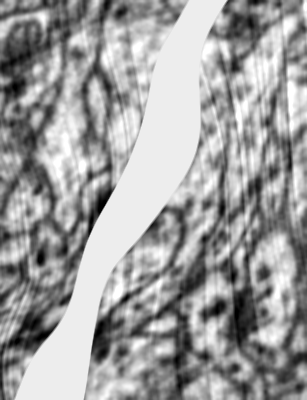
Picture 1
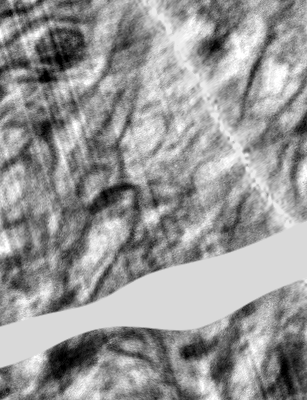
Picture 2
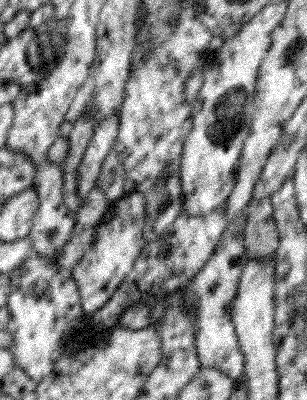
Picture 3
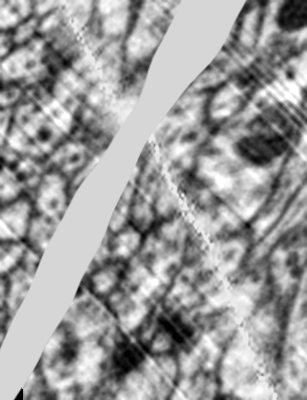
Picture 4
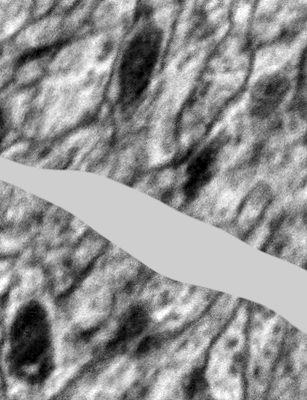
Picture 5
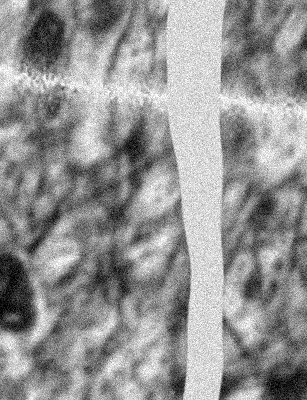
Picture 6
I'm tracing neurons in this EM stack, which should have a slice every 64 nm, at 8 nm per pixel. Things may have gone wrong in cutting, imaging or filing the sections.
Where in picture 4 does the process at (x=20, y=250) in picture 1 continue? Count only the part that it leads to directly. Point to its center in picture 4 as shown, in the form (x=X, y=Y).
(x=8, y=256)

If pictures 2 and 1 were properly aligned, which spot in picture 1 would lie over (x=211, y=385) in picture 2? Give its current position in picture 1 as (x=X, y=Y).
(x=234, y=344)

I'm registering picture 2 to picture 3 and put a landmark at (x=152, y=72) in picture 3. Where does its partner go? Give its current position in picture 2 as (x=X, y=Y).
(x=165, y=81)

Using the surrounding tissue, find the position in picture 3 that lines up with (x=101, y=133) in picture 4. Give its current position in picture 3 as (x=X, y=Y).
(x=89, y=128)

